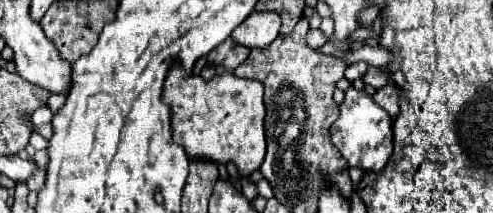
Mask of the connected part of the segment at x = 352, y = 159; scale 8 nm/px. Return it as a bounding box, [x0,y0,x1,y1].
[330,90,394,172]

